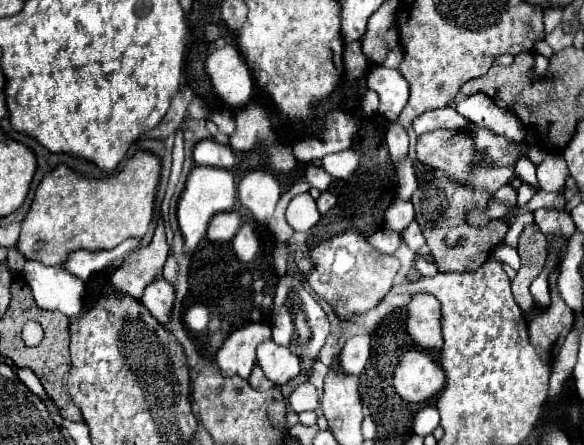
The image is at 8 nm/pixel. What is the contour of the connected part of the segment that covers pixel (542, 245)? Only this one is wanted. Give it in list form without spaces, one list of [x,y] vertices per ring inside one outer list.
[[[528,224],[520,232],[516,250],[520,254],[522,266],[516,274],[516,278],[512,280],[512,294],[524,312],[532,310],[532,304],[534,304],[532,294],[530,294],[530,284],[542,272],[542,268],[546,264],[546,244],[548,244],[548,240],[538,230],[536,224]]]

